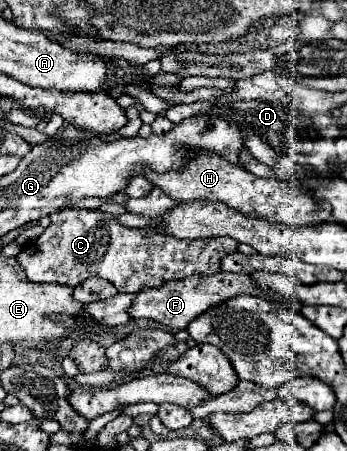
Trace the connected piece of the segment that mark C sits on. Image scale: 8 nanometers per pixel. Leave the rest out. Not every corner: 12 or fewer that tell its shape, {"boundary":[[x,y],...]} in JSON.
{"boundary":[[55,213],[29,281],[121,293],[219,273],[227,237],[177,239],[111,213]]}

